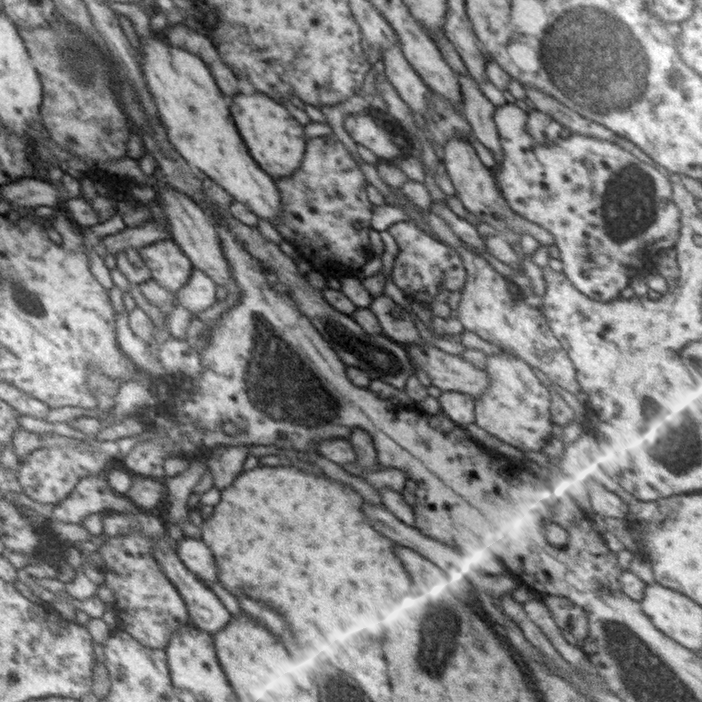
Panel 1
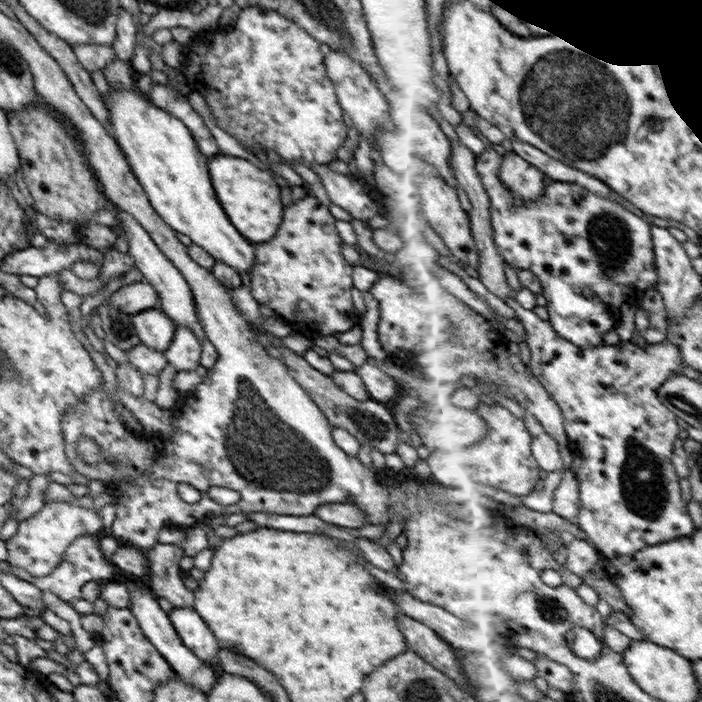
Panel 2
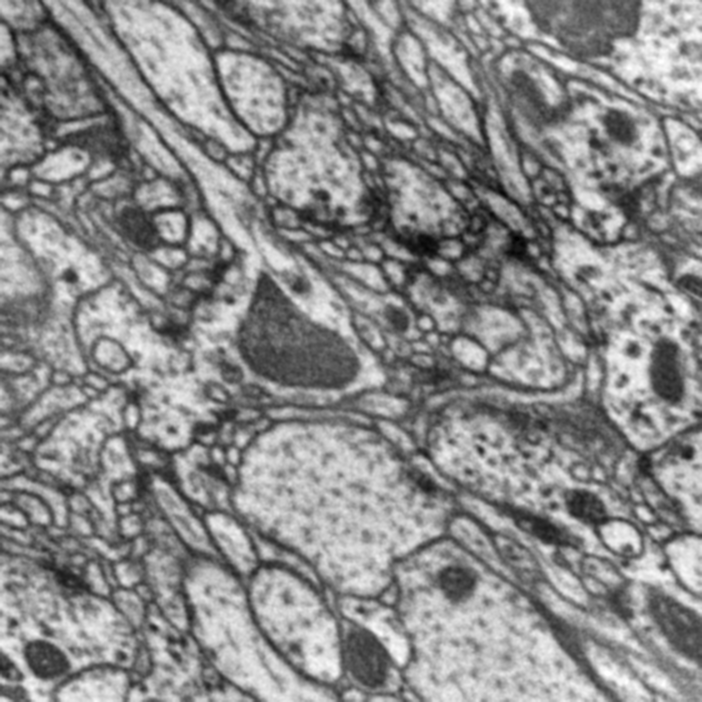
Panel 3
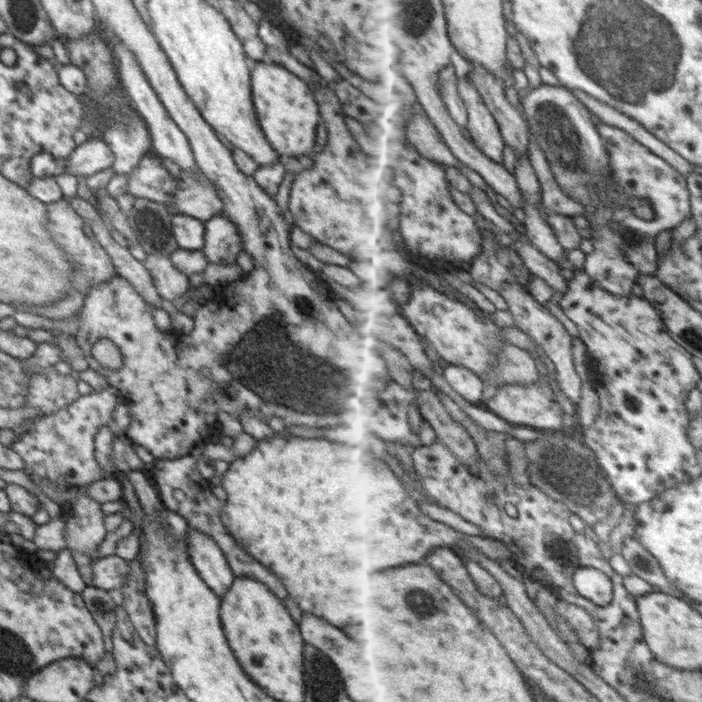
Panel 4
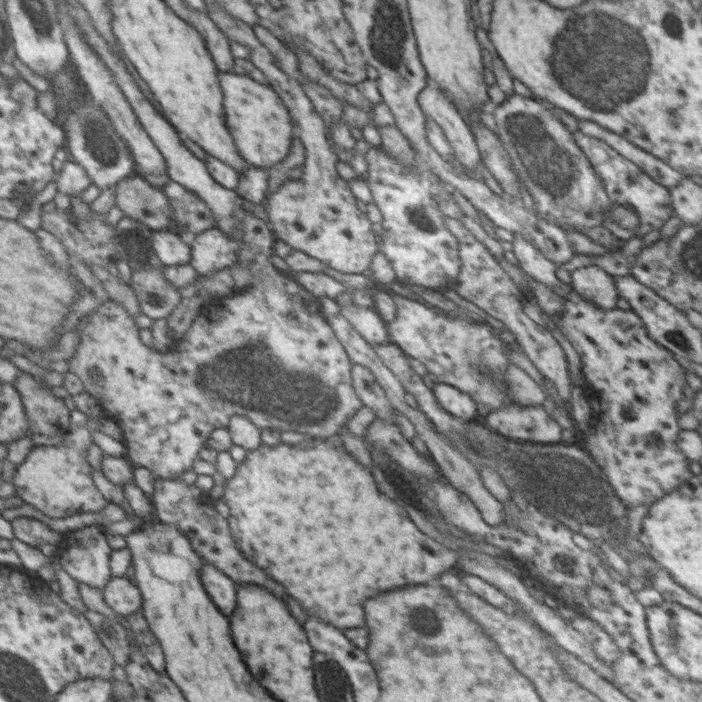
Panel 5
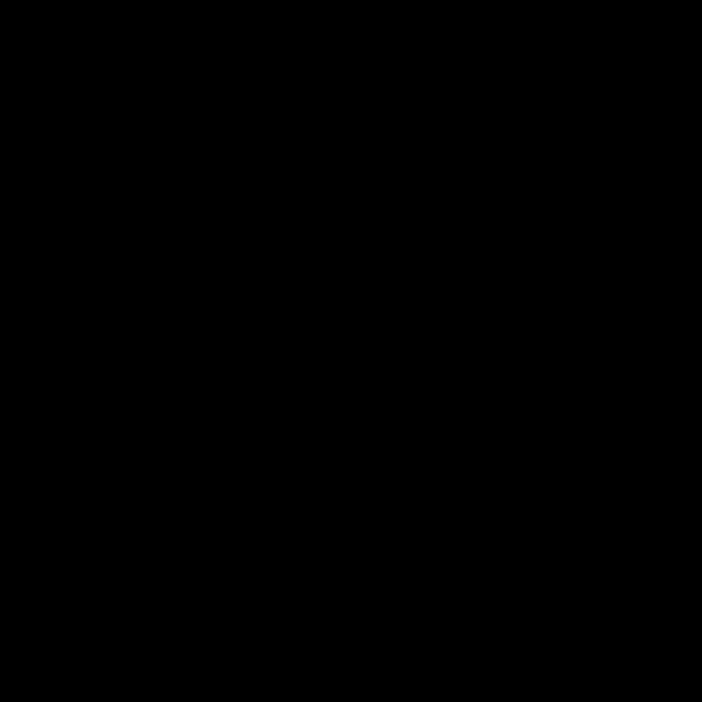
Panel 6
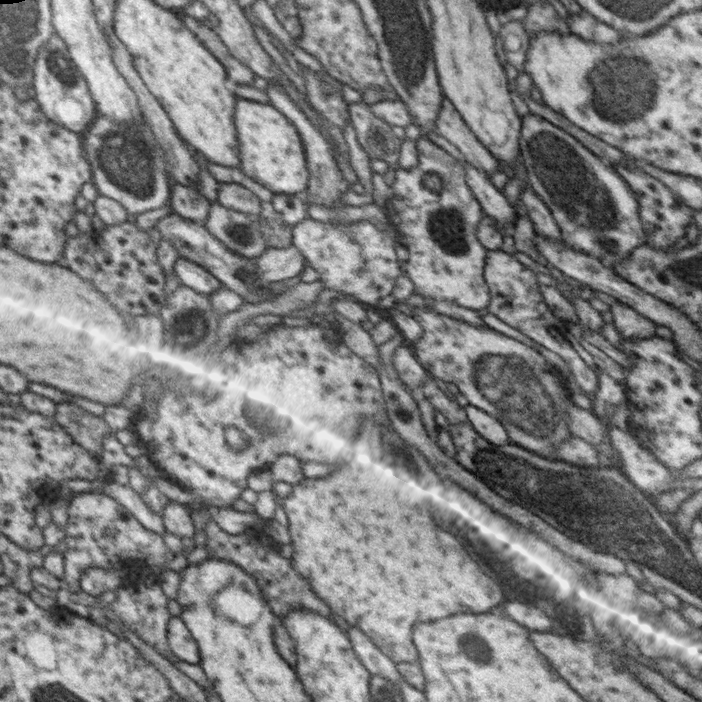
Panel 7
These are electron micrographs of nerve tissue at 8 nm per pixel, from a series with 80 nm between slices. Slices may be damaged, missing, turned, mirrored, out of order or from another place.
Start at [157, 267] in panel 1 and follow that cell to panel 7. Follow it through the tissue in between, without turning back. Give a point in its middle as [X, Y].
[191, 275]

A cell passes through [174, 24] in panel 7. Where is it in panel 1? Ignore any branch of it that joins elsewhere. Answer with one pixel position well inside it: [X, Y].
[199, 121]

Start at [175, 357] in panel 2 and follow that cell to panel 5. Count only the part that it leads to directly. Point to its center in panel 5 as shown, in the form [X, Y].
[212, 251]

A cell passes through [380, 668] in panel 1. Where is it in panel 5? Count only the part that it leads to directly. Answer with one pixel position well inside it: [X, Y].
[323, 638]

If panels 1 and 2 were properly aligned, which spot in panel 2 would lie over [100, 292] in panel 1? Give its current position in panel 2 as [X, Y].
[86, 361]

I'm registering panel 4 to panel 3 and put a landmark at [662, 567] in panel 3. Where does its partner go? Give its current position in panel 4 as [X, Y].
[630, 620]

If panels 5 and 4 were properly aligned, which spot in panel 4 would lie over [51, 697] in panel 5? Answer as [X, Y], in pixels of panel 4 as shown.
[40, 670]

